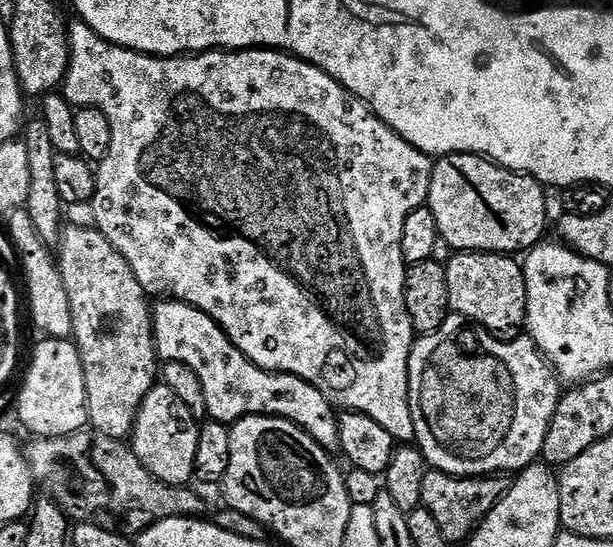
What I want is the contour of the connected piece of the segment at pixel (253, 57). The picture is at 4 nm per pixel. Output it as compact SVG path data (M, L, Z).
M72 22L67 25L71 57L69 60L69 70L65 75L62 85L62 95L77 110L81 108L102 110L102 114L106 114L112 130L110 154L106 154L106 158L99 161L98 167L94 172L96 177L96 193L93 195L91 204L94 208L96 231L101 232L108 239L110 246L114 246L114 250L118 250L118 254L122 254L122 258L126 258L130 270L134 270L134 278L138 278L138 282L143 286L149 297L181 300L184 304L189 304L198 310L202 310L215 324L219 324L221 330L230 338L230 342L234 342L234 346L238 350L242 350L242 354L250 362L254 362L260 368L265 368L267 372L285 372L286 374L297 376L306 382L310 382L315 388L322 390L326 399L337 409L366 414L370 418L374 418L374 422L378 422L382 426L382 430L390 430L392 437L401 445L411 445L415 441L416 435L414 434L414 418L412 417L410 398L408 397L408 359L412 356L414 333L412 331L412 323L410 322L410 314L406 310L406 302L404 301L404 274L406 265L404 263L404 255L402 254L402 230L406 226L406 218L410 218L410 214L414 214L414 210L427 205L428 195L430 194L430 178L432 177L432 166L434 163L433 157L418 151L415 146L405 142L394 129L386 126L386 122L382 122L382 118L374 115L357 96L347 92L337 80L330 78L330 74L326 74L318 66L307 64L299 56L293 56L287 52L270 48L213 50L182 56L147 56L144 52L135 52L129 48L112 44L106 38L99 36L89 24L83 22L75 23Z

